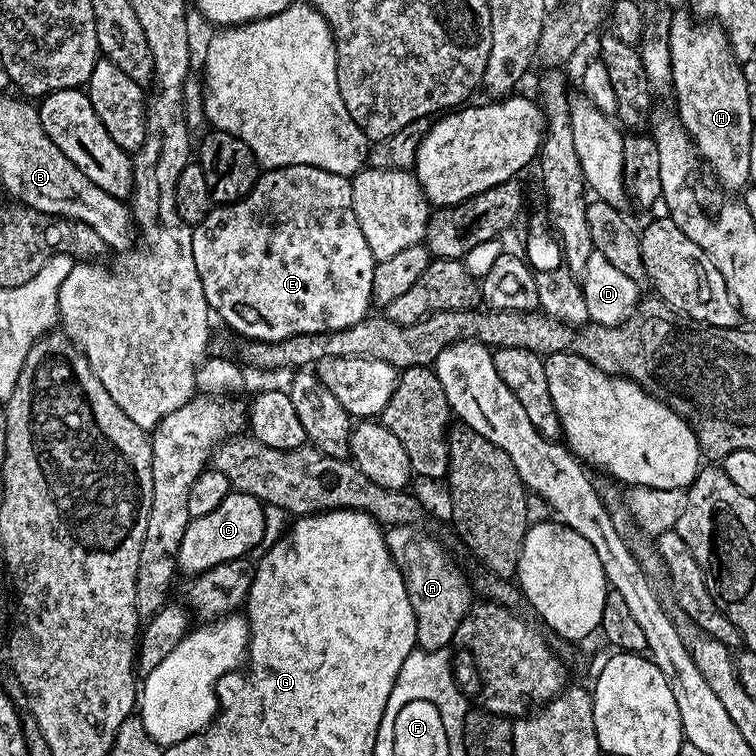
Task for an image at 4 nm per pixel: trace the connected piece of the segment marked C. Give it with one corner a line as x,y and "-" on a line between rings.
230,491
220,505
210,514
193,516
182,534
182,546
178,546
176,567
185,577
199,576
219,564
228,564
249,555
252,547
258,546
263,536
264,507
258,498
245,492

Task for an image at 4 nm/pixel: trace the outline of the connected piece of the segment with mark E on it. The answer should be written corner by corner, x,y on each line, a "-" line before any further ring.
291,164
285,168
265,171
250,190
250,194
246,194
246,198
233,204
213,207
212,212
206,214
203,222
193,227
192,245
194,246
194,266
198,266
198,278
202,278
202,290
206,294
209,309
215,315
217,312
234,331
244,336
242,338
247,341
278,342
286,338
294,338
298,334
333,332
342,330
346,326
354,326
354,322
363,320
369,315
376,261
372,259
370,246
366,246
366,238
362,235
362,229
358,227
358,218
354,218
352,181
347,176
339,176
305,164

